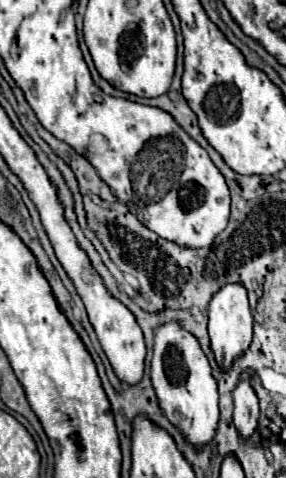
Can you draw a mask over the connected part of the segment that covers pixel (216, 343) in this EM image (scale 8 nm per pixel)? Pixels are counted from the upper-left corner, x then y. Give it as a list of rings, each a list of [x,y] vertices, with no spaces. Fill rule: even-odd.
[[[228,284],[220,292],[216,292],[208,306],[208,334],[216,364],[222,368],[230,368],[248,350],[252,342],[252,312],[244,286]]]

